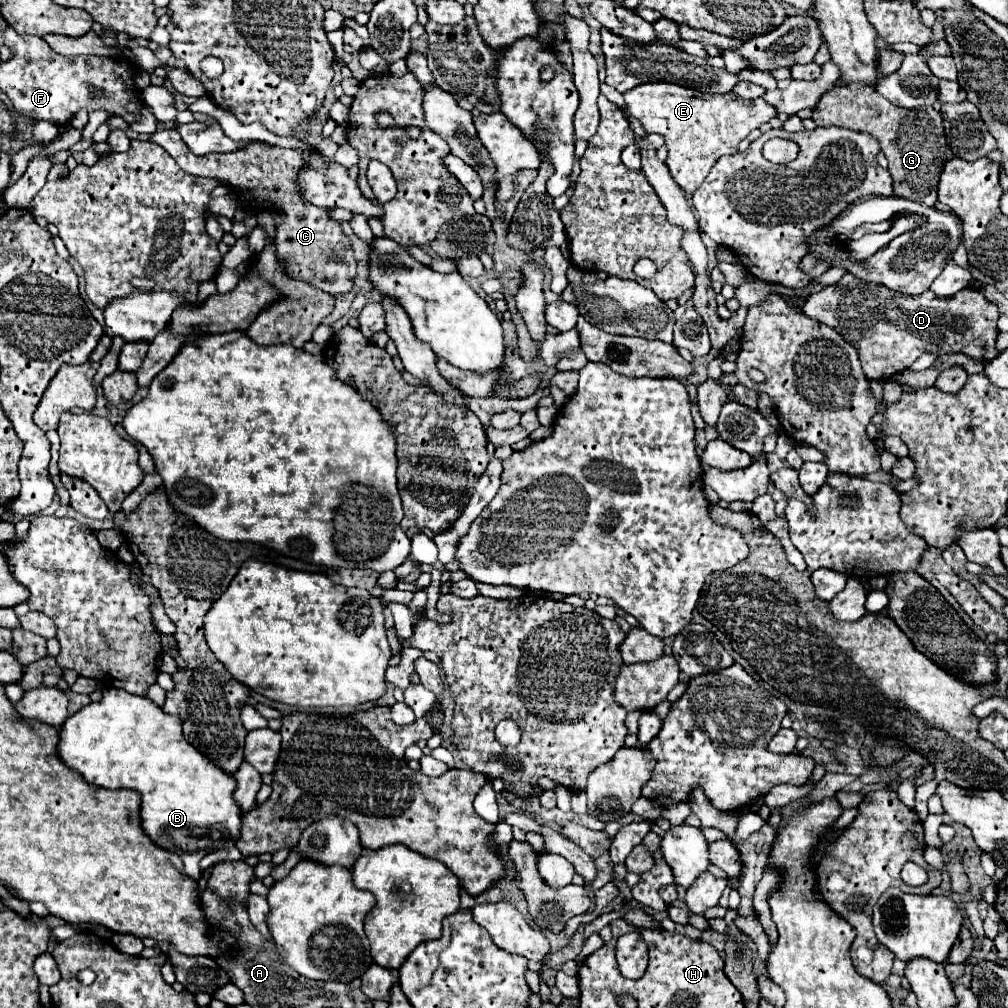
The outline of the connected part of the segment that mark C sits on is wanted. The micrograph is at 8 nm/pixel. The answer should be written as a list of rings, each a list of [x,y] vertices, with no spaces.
[[[156,130],[154,134],[150,134],[150,140],[162,146],[184,172],[194,176],[218,178],[220,182],[232,188],[240,188],[238,194],[242,196],[242,200],[254,198],[254,202],[258,202],[258,204],[244,204],[246,210],[252,212],[282,210],[286,214],[286,220],[276,228],[274,242],[282,264],[292,276],[306,280],[316,288],[334,296],[348,292],[352,288],[352,280],[356,276],[356,260],[348,238],[344,236],[340,224],[332,220],[324,208],[306,202],[306,198],[300,194],[300,188],[294,184],[298,168],[304,166],[306,162],[300,152],[280,148],[268,142],[252,140],[242,150],[196,156],[192,154],[192,150],[188,150],[188,146],[184,146],[184,140],[174,130]]]

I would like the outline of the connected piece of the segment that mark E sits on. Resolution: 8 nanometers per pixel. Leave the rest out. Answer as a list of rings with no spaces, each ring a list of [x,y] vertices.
[[[668,82],[636,86],[624,94],[624,100],[630,118],[636,118],[646,132],[658,132],[664,136],[668,148],[666,166],[686,194],[696,192],[720,156],[734,154],[740,140],[776,116],[776,110],[764,100],[728,100],[728,96],[702,94],[700,90]]]

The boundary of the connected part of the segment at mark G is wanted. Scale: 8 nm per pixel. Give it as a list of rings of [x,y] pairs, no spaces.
[[[842,86],[828,90],[814,108],[816,126],[842,126],[874,136],[888,158],[888,172],[894,178],[894,196],[934,206],[938,180],[944,164],[954,158],[942,128],[940,112],[930,108],[908,110],[894,106],[868,86]]]

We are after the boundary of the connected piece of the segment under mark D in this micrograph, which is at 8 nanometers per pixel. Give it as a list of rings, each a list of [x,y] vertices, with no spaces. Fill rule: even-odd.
[[[846,274],[838,284],[824,286],[820,292],[808,296],[804,304],[804,314],[840,332],[844,340],[848,340],[858,350],[862,370],[870,380],[886,380],[896,372],[910,368],[910,364],[916,362],[922,352],[936,352],[936,354],[964,352],[972,358],[984,358],[986,362],[996,356],[994,342],[998,336],[998,328],[996,328],[998,308],[996,304],[988,302],[978,288],[960,290],[950,298],[936,296],[932,290],[926,290],[924,294],[918,296],[908,296],[902,292],[894,292],[886,286],[870,284],[856,276]]]

